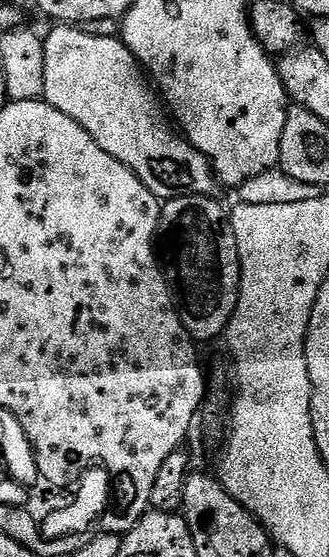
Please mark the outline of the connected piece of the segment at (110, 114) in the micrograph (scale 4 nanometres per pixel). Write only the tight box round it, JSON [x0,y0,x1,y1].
[44,25,216,201]

